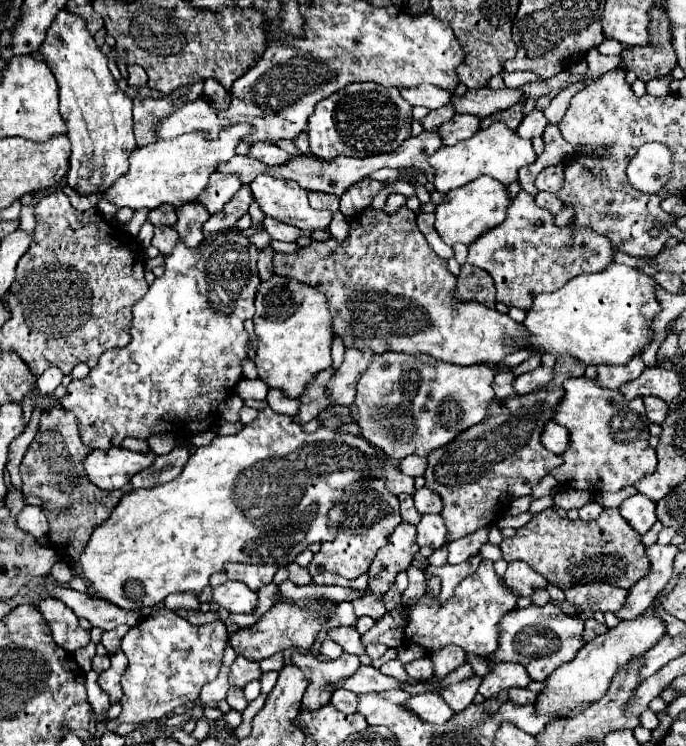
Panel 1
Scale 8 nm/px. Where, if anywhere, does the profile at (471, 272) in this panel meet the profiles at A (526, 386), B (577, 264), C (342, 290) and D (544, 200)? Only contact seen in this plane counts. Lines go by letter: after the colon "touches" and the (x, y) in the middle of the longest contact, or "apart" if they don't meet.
A: apart
B: touches (489, 274)
C: touches (467, 301)
D: apart

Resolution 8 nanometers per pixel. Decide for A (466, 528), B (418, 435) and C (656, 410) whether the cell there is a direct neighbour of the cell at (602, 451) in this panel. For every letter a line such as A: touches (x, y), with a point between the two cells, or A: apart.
A: touches (564, 392)
B: apart
C: touches (645, 411)

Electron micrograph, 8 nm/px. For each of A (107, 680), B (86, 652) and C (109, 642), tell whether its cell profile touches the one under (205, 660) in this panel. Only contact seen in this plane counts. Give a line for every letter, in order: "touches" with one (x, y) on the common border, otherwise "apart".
A: touches (124, 673)
B: apart
C: touches (122, 638)

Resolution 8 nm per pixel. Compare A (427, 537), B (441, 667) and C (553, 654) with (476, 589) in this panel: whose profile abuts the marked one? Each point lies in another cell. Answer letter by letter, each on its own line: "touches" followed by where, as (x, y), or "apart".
A: apart
B: touches (450, 644)
C: touches (500, 632)

